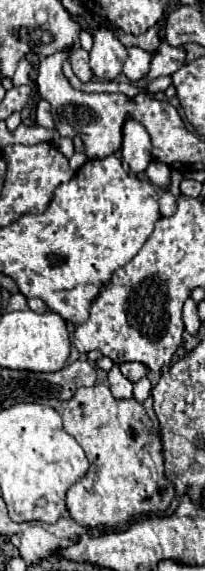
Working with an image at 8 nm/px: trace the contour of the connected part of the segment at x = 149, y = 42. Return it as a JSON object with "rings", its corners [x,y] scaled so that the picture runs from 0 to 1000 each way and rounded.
{"rings":[[[776,44],[737,47],[712,58],[693,60],[688,65],[659,65],[659,61],[620,61],[600,58],[590,51],[561,54],[561,61],[600,72],[610,82],[673,81],[722,91],[751,91],[780,75],[771,65]]]}

